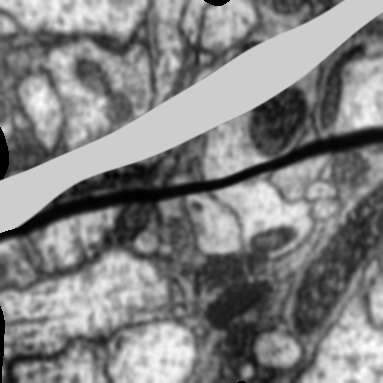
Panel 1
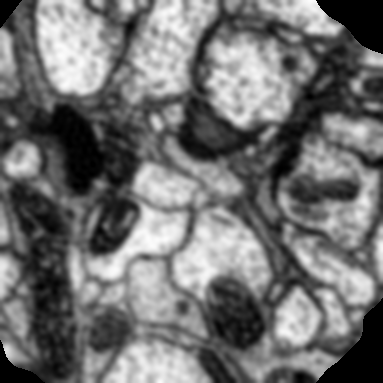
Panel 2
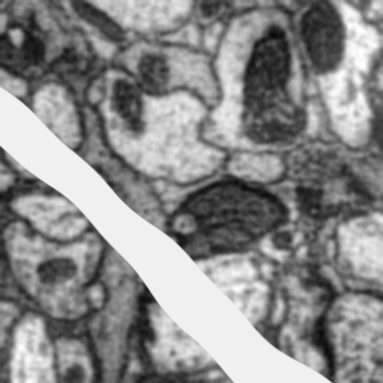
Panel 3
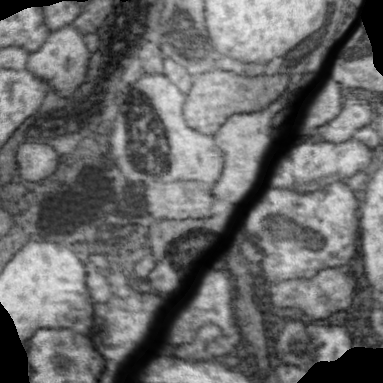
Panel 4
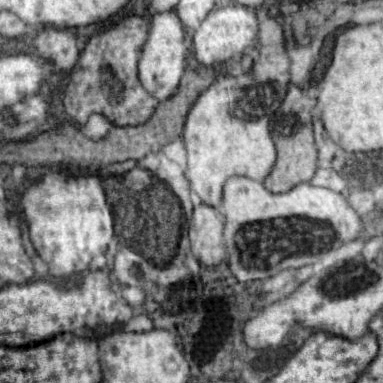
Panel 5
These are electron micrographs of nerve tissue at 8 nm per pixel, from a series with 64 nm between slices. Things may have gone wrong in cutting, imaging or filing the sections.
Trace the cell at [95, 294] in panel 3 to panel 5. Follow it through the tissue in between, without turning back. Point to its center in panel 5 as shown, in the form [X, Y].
[98, 127]

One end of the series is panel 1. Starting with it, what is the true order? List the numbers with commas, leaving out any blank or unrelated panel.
1, 2, 4, 5, 3

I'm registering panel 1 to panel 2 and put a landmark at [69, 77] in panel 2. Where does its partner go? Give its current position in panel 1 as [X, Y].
[175, 353]

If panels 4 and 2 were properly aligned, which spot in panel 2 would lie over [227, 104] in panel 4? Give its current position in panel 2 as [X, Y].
[164, 292]

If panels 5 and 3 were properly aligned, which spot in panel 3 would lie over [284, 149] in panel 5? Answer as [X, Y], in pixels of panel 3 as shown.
[178, 77]

